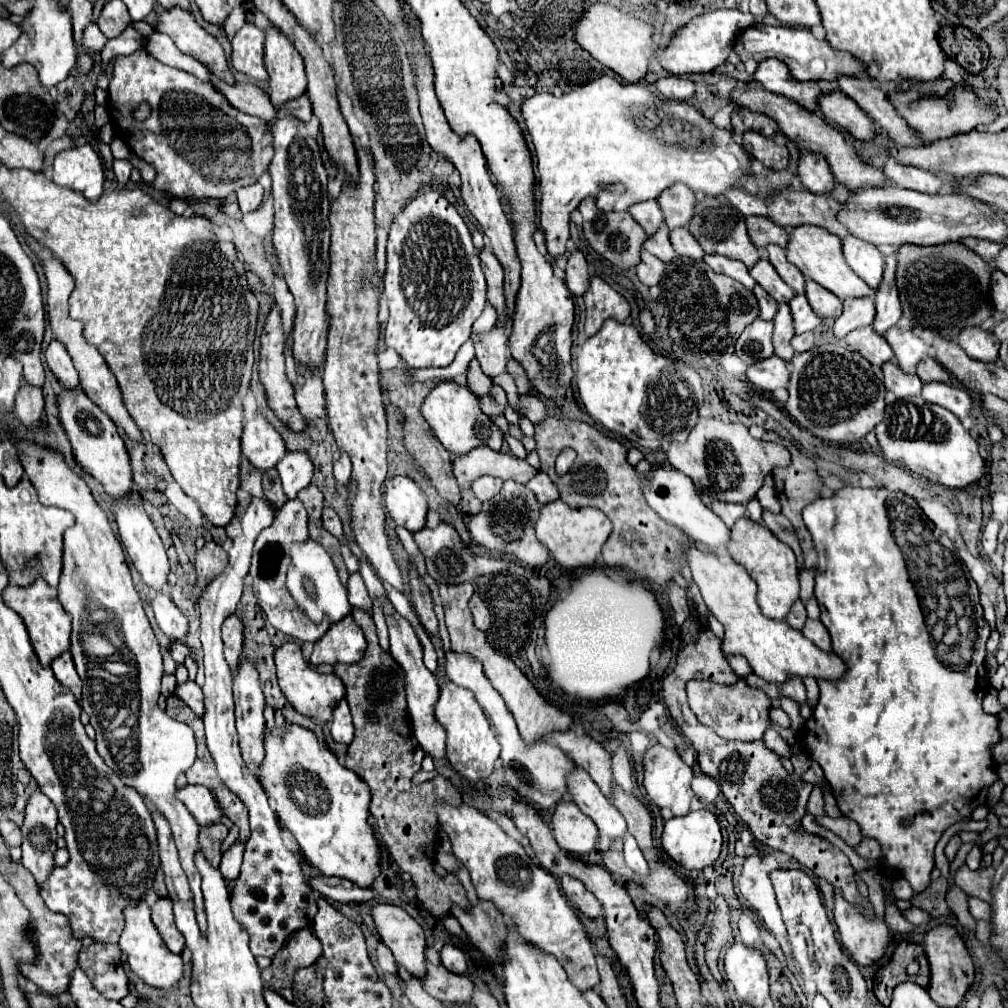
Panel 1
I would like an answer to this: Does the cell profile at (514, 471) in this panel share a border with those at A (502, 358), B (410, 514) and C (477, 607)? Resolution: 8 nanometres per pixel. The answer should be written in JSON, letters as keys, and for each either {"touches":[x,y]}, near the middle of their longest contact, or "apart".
{"A":"apart","B":"apart","C":"apart"}

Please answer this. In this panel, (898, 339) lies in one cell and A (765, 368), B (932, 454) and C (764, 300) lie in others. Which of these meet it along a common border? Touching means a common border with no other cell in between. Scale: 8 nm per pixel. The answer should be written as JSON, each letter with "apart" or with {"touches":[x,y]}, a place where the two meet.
{"A":"apart","B":"apart","C":"apart"}

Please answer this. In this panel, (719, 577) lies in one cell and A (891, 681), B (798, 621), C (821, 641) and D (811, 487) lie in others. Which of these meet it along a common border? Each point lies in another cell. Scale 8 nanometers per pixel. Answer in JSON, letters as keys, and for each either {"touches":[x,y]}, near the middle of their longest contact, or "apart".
{"A":{"touches":[845,666]},"B":{"touches":[791,627]},"C":{"touches":[814,644]},"D":"apart"}

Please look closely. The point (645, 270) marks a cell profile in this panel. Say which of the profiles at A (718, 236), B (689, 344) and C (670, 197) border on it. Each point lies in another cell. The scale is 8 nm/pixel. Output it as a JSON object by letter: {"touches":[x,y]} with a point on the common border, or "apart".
{"A":"apart","B":{"touches":[663,273]},"C":"apart"}

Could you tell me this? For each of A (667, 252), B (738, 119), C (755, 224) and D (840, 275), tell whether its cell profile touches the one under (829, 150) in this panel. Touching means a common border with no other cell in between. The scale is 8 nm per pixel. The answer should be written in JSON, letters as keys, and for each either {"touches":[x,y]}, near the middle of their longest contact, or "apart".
{"A":"apart","B":{"touches":[762,112]},"C":"apart","D":"apart"}

